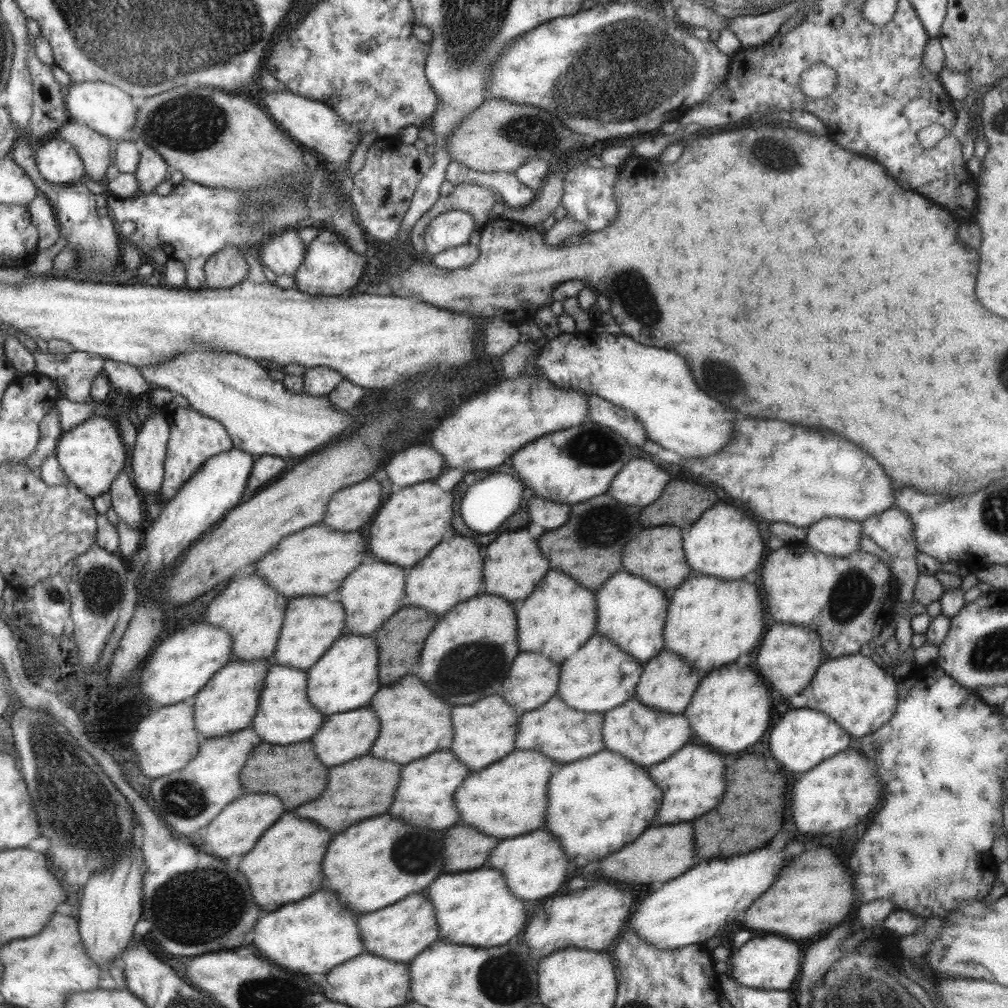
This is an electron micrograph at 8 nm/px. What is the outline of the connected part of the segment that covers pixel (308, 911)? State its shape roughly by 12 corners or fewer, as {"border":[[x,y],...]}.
{"border":[[324,888],[265,912],[249,940],[298,974],[365,952],[360,916]]}

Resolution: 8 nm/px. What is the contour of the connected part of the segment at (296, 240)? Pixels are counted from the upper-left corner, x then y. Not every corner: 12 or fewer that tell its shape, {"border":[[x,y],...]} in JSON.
{"border":[[298,228],[264,241],[261,264],[294,276],[306,249]]}

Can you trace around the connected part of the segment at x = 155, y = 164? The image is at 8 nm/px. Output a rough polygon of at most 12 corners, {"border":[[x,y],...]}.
{"border":[[154,148],[141,150],[139,194],[155,192],[171,168]]}

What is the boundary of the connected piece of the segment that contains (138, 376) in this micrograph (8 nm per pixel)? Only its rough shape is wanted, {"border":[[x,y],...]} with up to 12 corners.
{"border":[[106,359],[114,387],[139,398],[150,383],[134,365]]}

